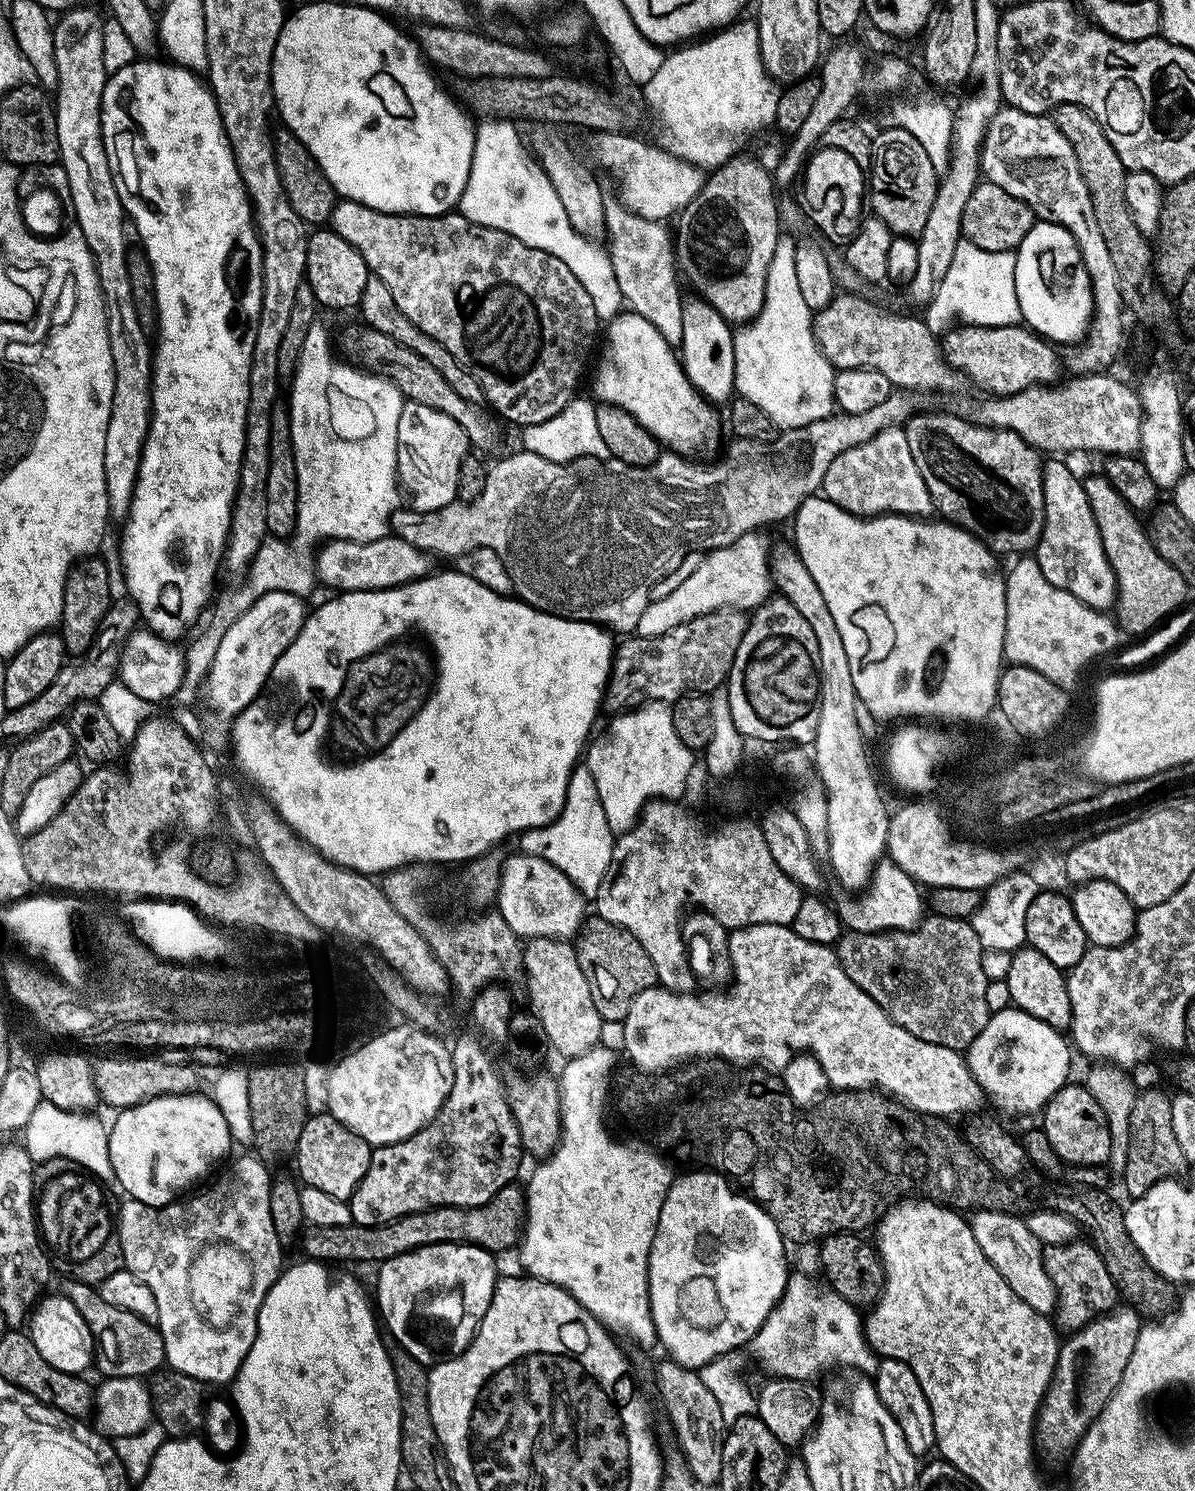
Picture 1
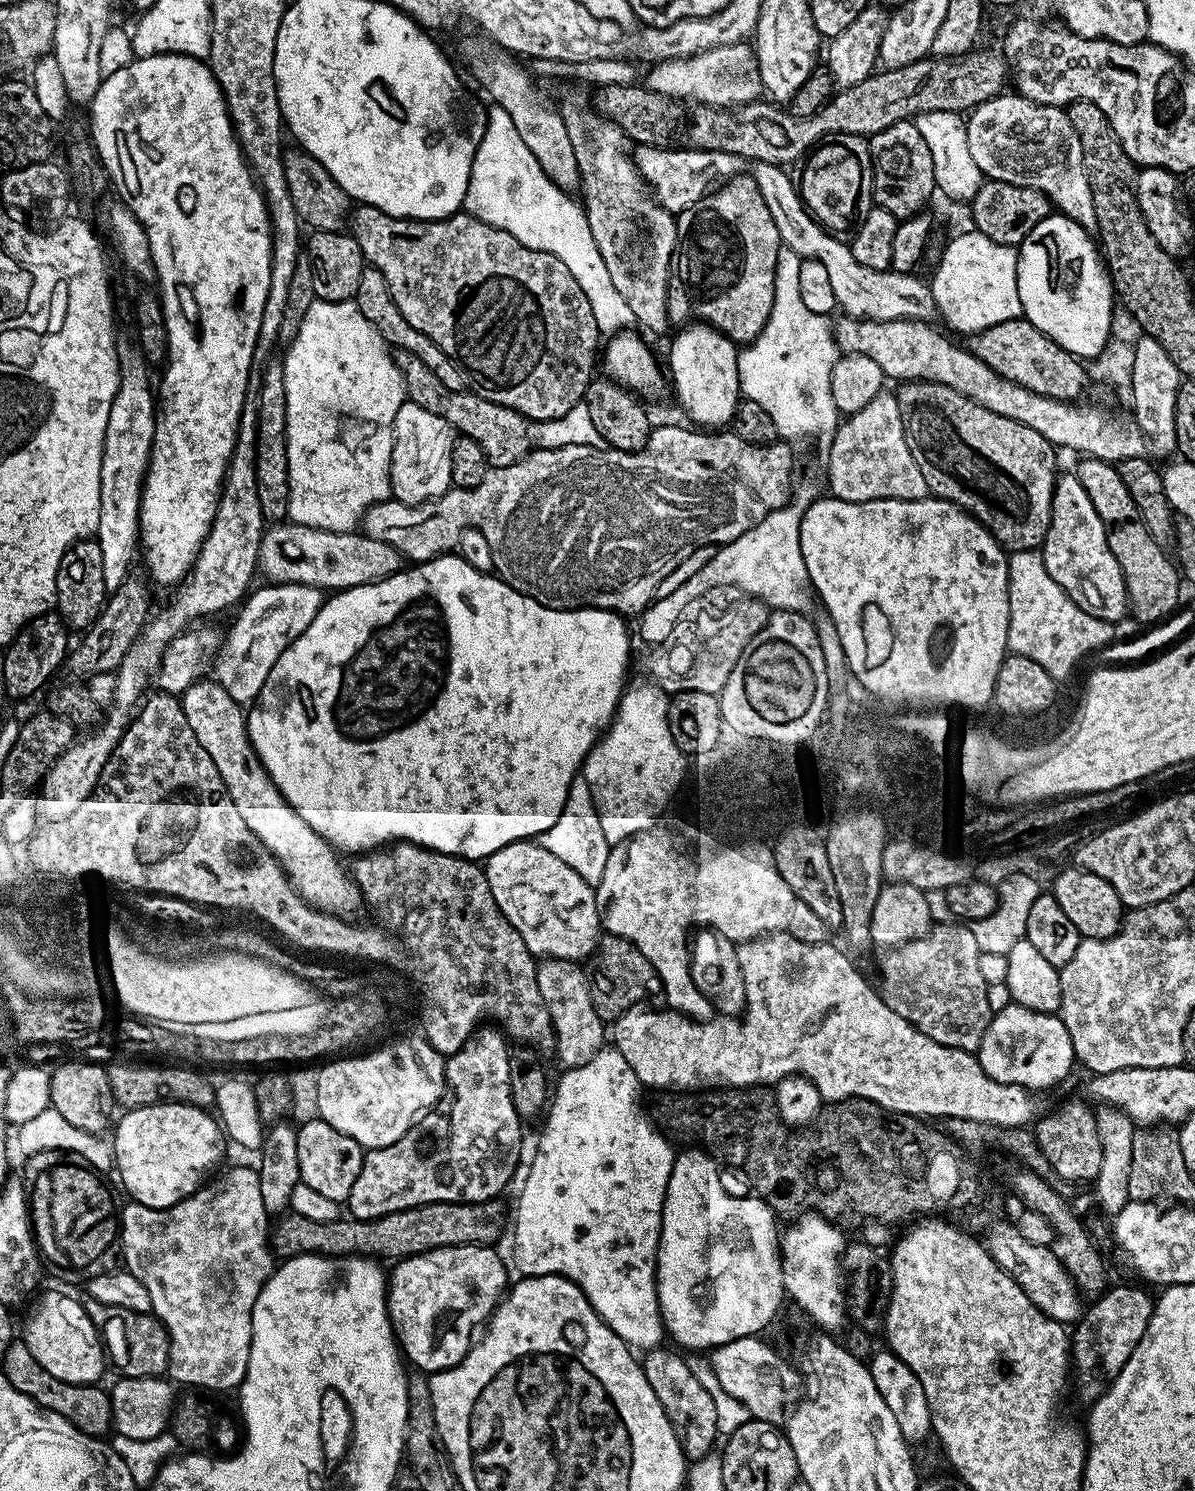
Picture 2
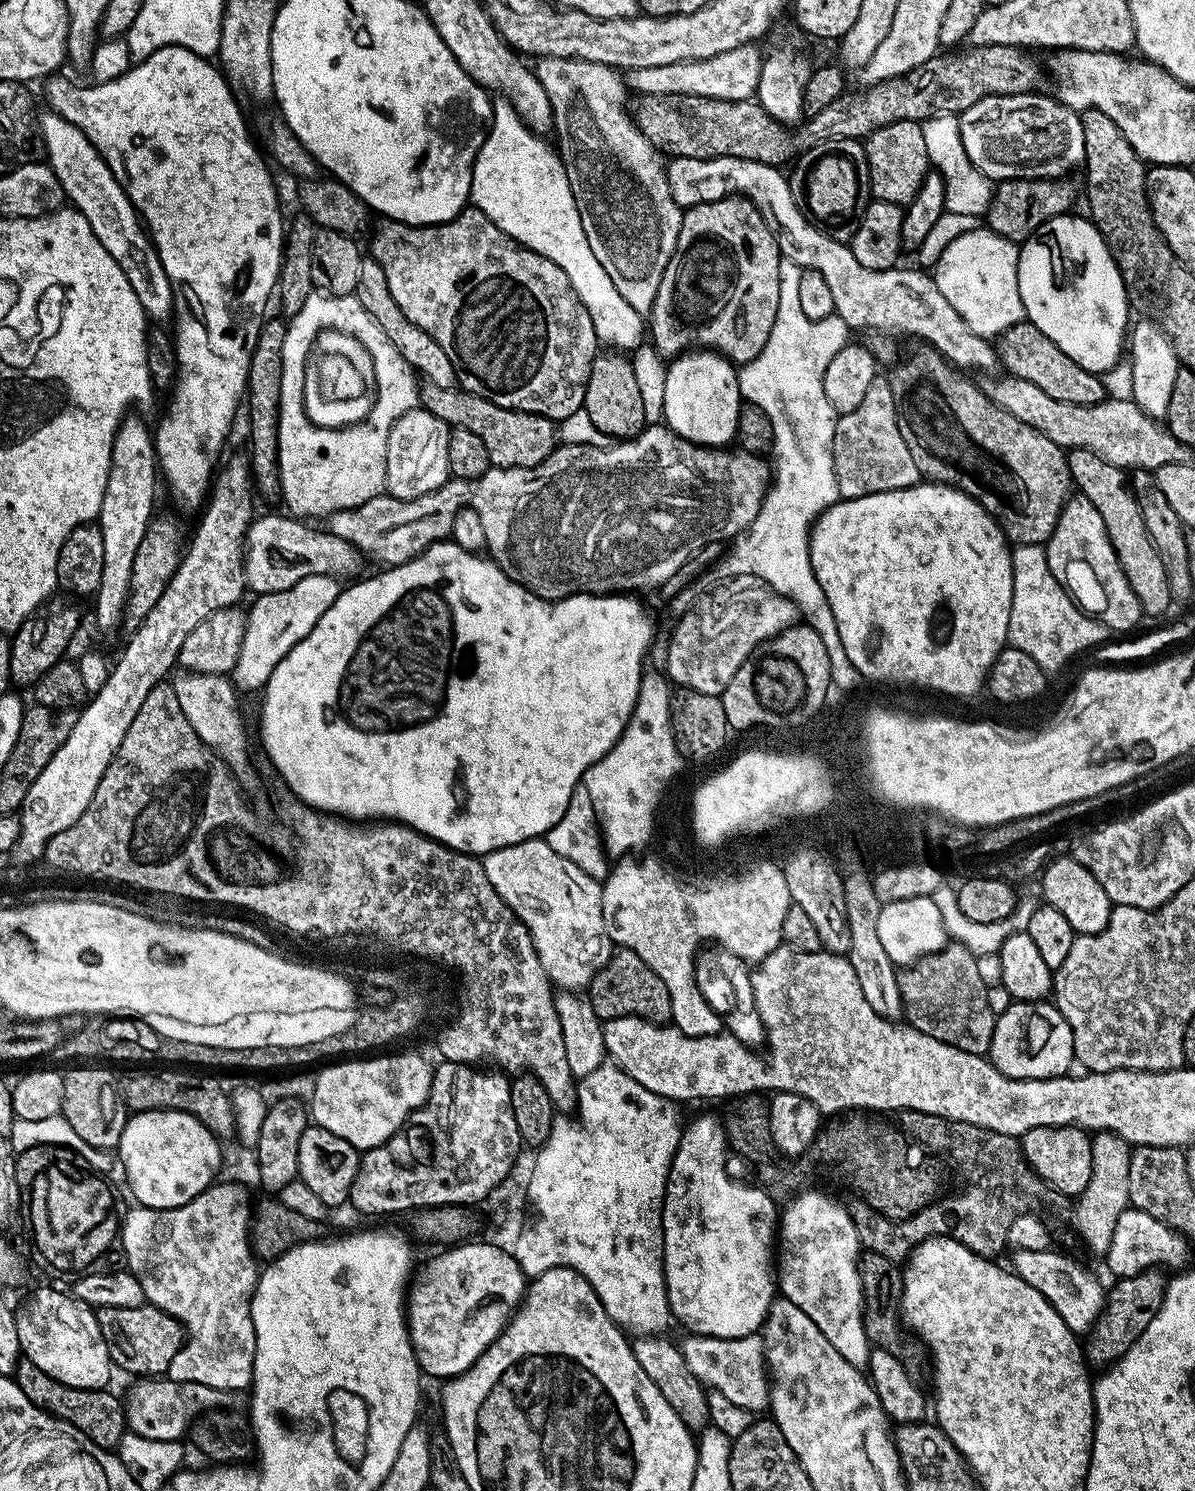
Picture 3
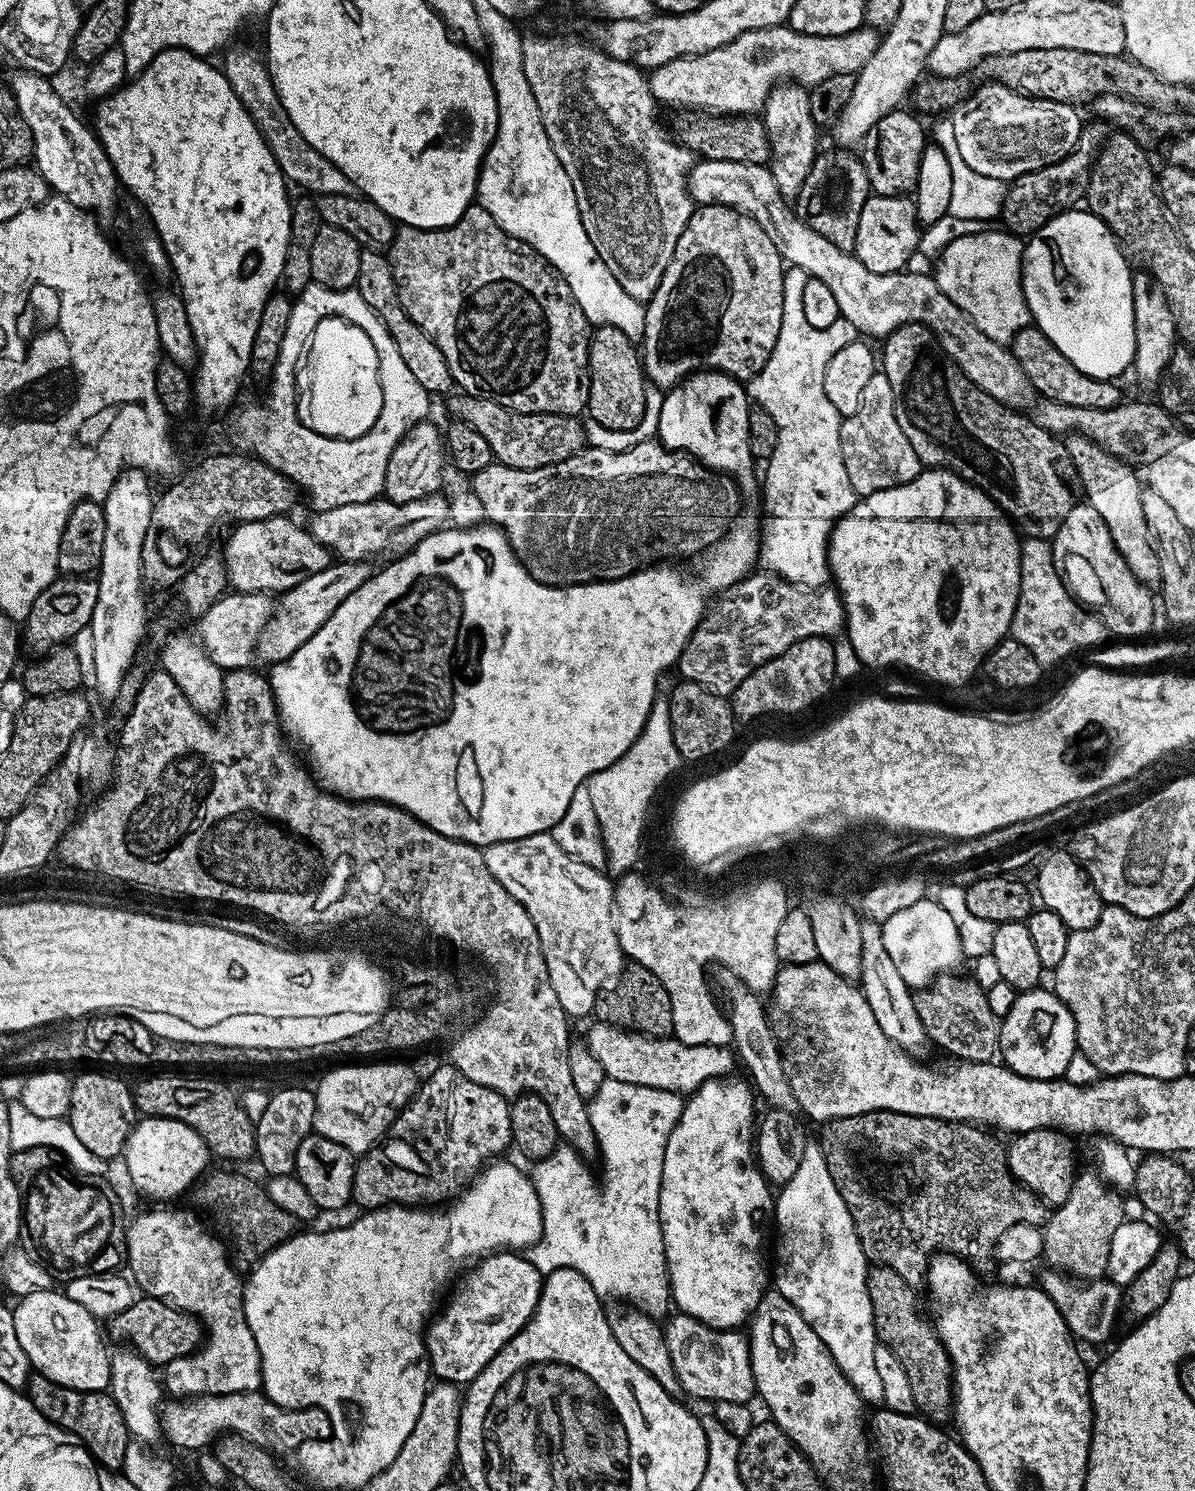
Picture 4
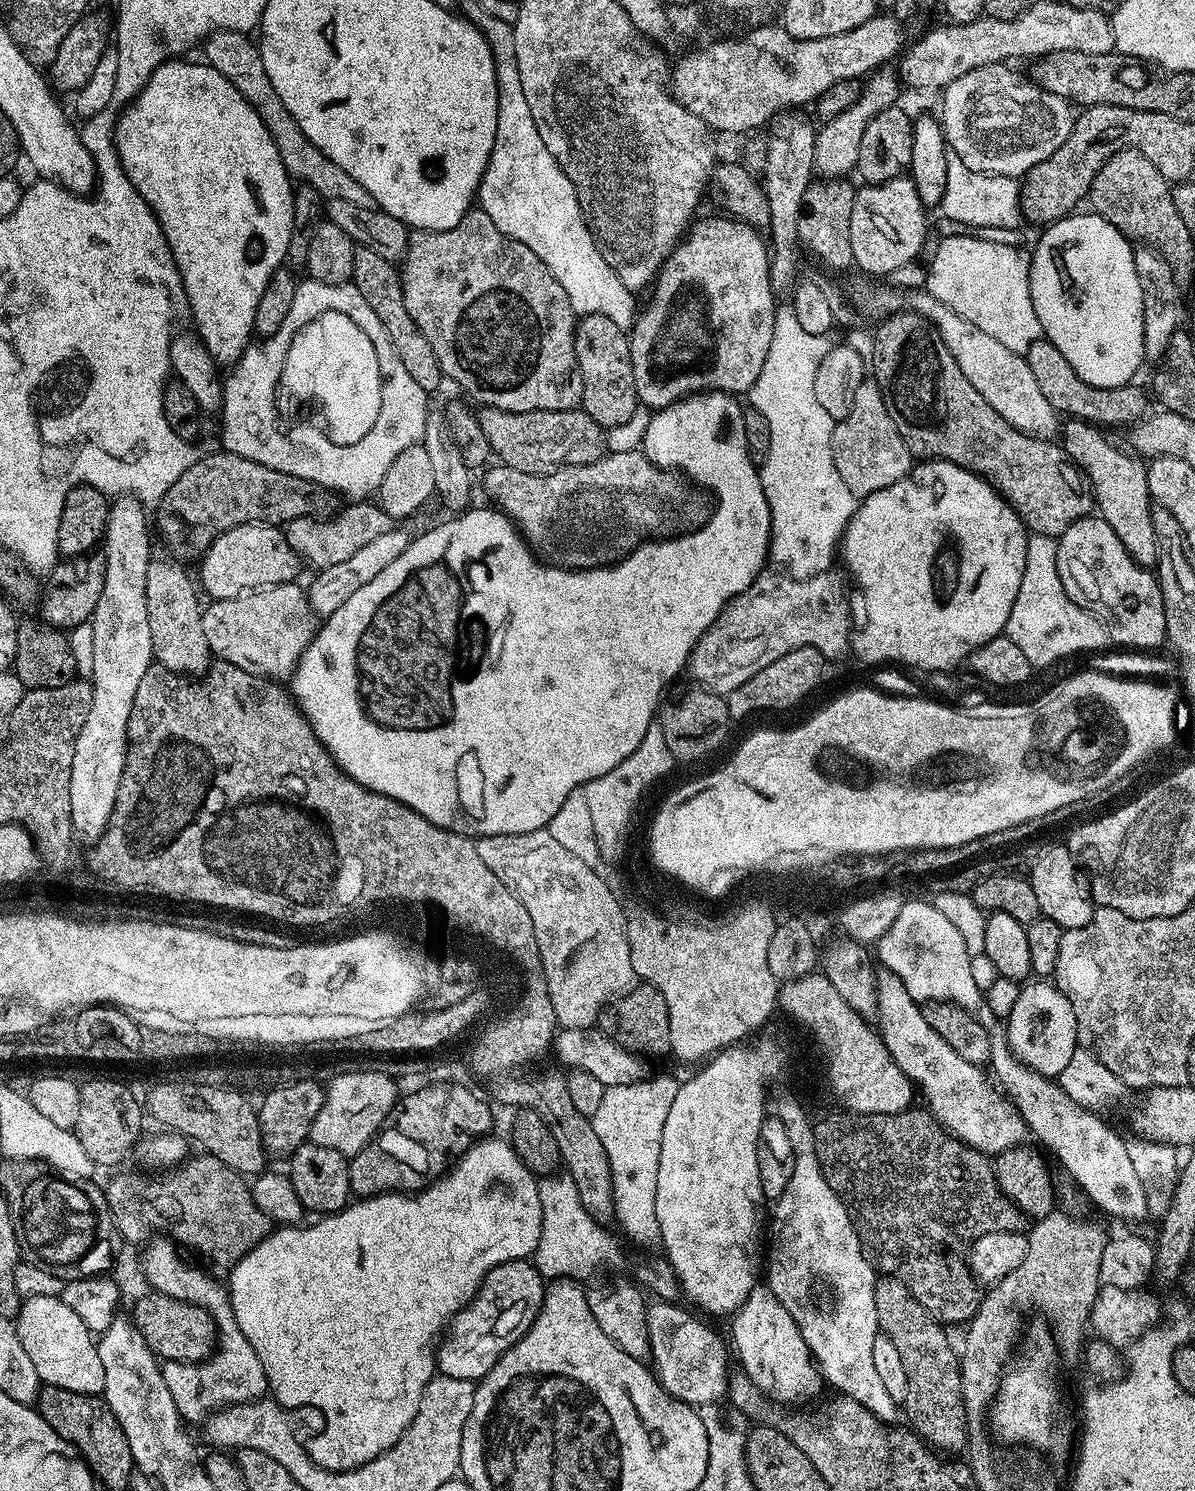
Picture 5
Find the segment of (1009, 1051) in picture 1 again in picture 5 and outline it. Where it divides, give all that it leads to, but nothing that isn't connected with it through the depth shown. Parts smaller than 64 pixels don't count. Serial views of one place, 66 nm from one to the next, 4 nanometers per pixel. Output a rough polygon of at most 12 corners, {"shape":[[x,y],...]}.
{"shape":[[1025,983],[1006,1021],[1021,1064],[1056,1078],[1078,1047],[1055,983]]}

